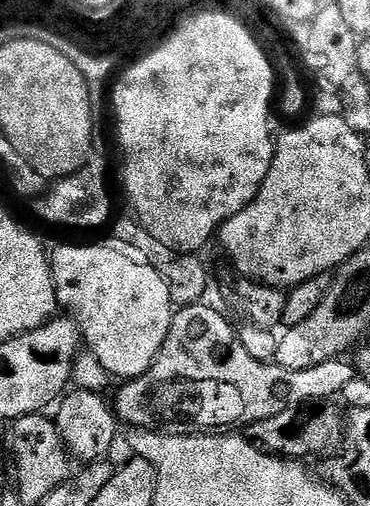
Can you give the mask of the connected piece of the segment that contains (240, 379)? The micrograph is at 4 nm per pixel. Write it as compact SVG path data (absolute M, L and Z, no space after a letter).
M207 302L191 303L188 307L179 308L172 316L172 324L170 325L170 333L164 342L164 348L160 350L155 362L152 363L150 369L145 375L140 375L137 379L127 380L123 384L124 387L116 395L116 403L114 399L114 412L117 420L121 424L129 423L129 428L143 429L145 431L162 431L165 433L180 433L188 429L195 429L200 433L212 433L217 429L236 429L239 423L251 425L253 423L261 423L270 417L278 417L278 413L286 413L287 411L295 411L303 408L305 405L316 405L320 399L336 399L342 389L346 389L346 385L350 385L350 381L354 378L354 367L351 362L345 361L343 358L331 359L322 365L316 365L314 369L298 369L291 371L285 367L279 367L274 361L270 363L259 363L254 361L254 357L250 357L250 353L246 353L246 345L242 345L237 328L232 328L228 324L228 319L220 311L215 311L212 307L207 307Z

